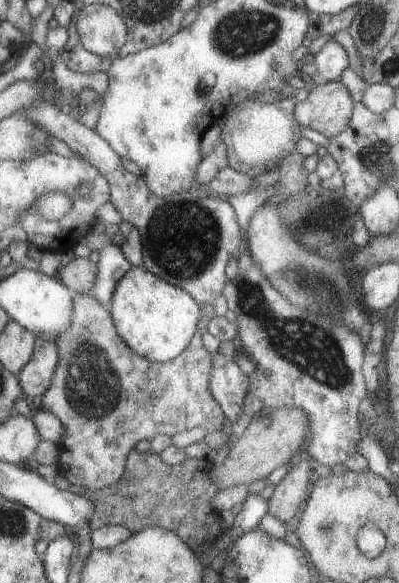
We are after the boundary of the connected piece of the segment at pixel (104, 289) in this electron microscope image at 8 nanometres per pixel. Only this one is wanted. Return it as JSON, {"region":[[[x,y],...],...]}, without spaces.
{"region":[[[102,233],[102,236],[105,237],[105,240],[104,246],[99,251],[98,280],[89,294],[98,298],[100,304],[110,308],[118,282],[123,276],[126,276],[127,272],[132,270],[133,265],[124,254],[121,246],[112,244],[112,238],[106,236],[105,233]]]}

